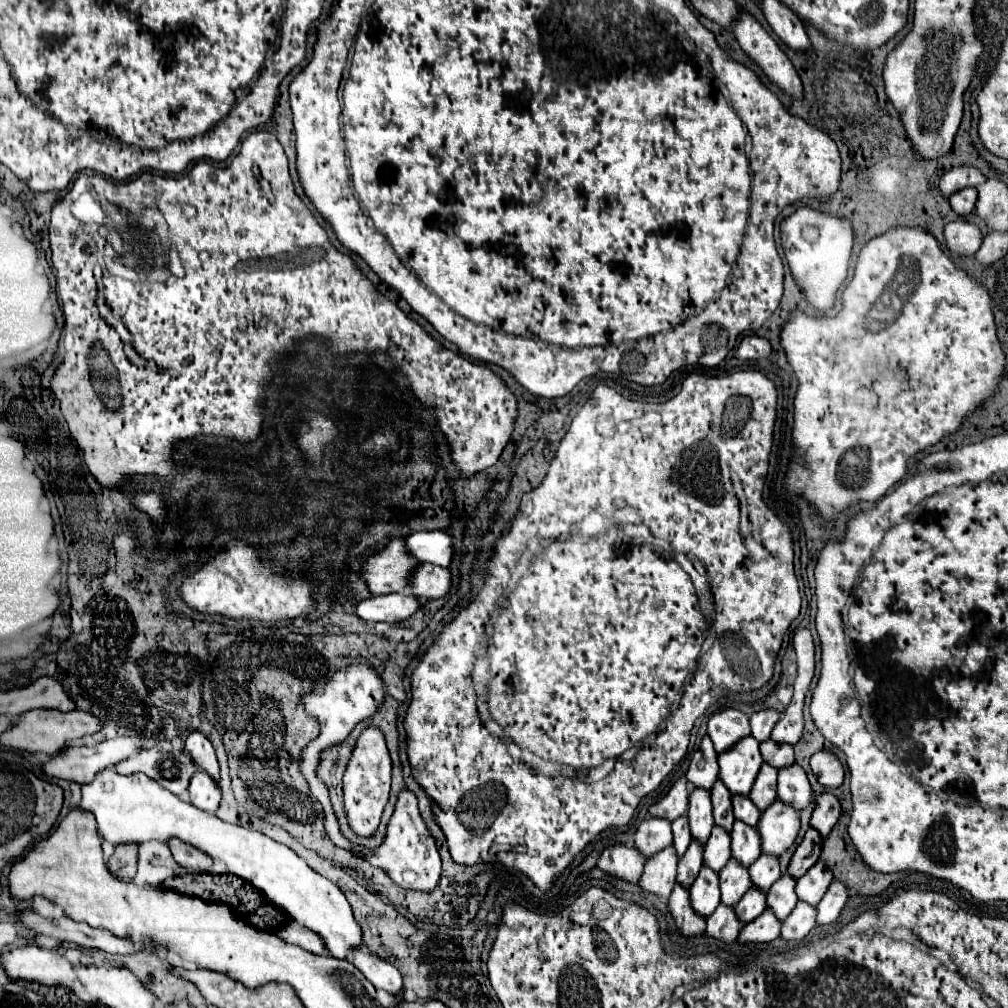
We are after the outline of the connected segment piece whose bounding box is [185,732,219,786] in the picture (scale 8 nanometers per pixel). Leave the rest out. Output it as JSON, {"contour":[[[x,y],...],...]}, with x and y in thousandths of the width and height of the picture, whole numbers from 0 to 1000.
{"contour":[[[189,726],[184,734],[184,744],[186,748],[189,748],[193,760],[197,760],[197,764],[201,766],[207,766],[213,778],[217,780],[217,758],[207,732],[199,726]]]}

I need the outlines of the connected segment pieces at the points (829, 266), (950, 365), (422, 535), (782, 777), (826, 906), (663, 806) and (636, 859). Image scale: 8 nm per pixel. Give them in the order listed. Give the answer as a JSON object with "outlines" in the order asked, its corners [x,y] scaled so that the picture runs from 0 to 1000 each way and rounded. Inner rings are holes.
{"outlines":[[[[793,206],[775,220],[775,242],[783,260],[789,282],[797,288],[799,298],[809,308],[824,308],[828,292],[840,276],[840,264],[846,244],[846,228],[838,216],[816,212],[805,206]]],[[[888,226],[860,240],[860,244],[854,248],[848,274],[836,290],[836,308],[828,315],[805,315],[795,310],[787,310],[783,319],[775,327],[775,341],[779,345],[783,361],[787,363],[793,375],[793,387],[789,393],[789,421],[787,421],[787,442],[791,446],[791,452],[787,452],[785,466],[779,474],[779,486],[781,490],[795,490],[797,494],[801,494],[813,506],[818,518],[824,518],[828,510],[836,508],[848,496],[870,498],[872,494],[876,494],[878,488],[900,470],[900,456],[910,448],[914,448],[916,444],[930,440],[936,433],[947,429],[955,419],[955,415],[963,411],[963,407],[969,407],[973,399],[987,389],[987,383],[993,379],[997,369],[997,355],[989,337],[989,327],[987,327],[987,317],[985,317],[979,288],[971,284],[967,278],[963,278],[955,268],[951,268],[941,258],[941,254],[932,246],[932,240],[926,234],[922,234],[918,228]]],[[[420,526],[420,528],[406,530],[402,534],[402,544],[418,560],[424,558],[424,560],[443,563],[449,554],[447,532],[438,526],[428,526],[428,528]]],[[[787,758],[785,762],[777,762],[771,772],[771,794],[777,798],[787,800],[789,804],[799,804],[805,794],[807,786],[797,762]]],[[[826,875],[811,899],[811,919],[826,917],[832,911],[838,895],[840,895],[840,883],[836,883],[836,879]]],[[[674,772],[664,784],[664,788],[644,802],[644,808],[650,812],[662,812],[664,815],[668,815],[682,806],[682,796],[684,796],[682,774]]],[[[608,839],[608,841],[600,841],[592,859],[602,865],[604,869],[610,869],[614,873],[626,875],[630,877],[634,873],[634,867],[638,865],[638,849],[634,847],[634,843],[622,841],[622,839]]]]}

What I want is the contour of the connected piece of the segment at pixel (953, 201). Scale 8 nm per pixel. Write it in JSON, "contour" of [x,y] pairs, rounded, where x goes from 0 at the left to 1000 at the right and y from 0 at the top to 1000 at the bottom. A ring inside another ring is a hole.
{"contour":[[[959,187],[959,188],[951,188],[941,196],[941,202],[945,206],[945,210],[949,214],[959,214],[967,208],[969,202],[969,188],[967,187]]]}

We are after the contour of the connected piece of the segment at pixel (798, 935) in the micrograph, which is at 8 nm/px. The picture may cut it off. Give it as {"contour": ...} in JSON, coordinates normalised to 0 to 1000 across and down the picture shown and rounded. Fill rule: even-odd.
{"contour":[[[791,895],[787,905],[775,917],[775,931],[797,933],[807,919],[809,919],[809,901],[801,899],[801,895]]]}

